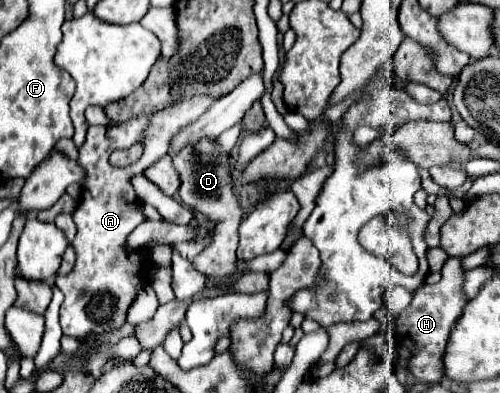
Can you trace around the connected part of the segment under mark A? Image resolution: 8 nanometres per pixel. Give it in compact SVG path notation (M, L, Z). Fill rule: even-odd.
M200 95L154 115L140 115L118 127L88 127L86 141L78 149L78 163L86 177L82 183L80 203L72 215L78 227L72 241L76 263L68 275L54 279L56 287L64 293L64 303L60 307L60 325L64 335L84 343L88 337L112 333L128 323L128 309L146 283L144 269L150 261L148 251L128 247L128 235L146 221L144 207L136 199L136 191L132 191L132 175L144 173L152 163L164 157L168 153L170 139L192 119L198 119L212 103L214 99ZM136 143L142 143L144 147L144 153L136 163L124 169L108 163L112 151L128 149Z

